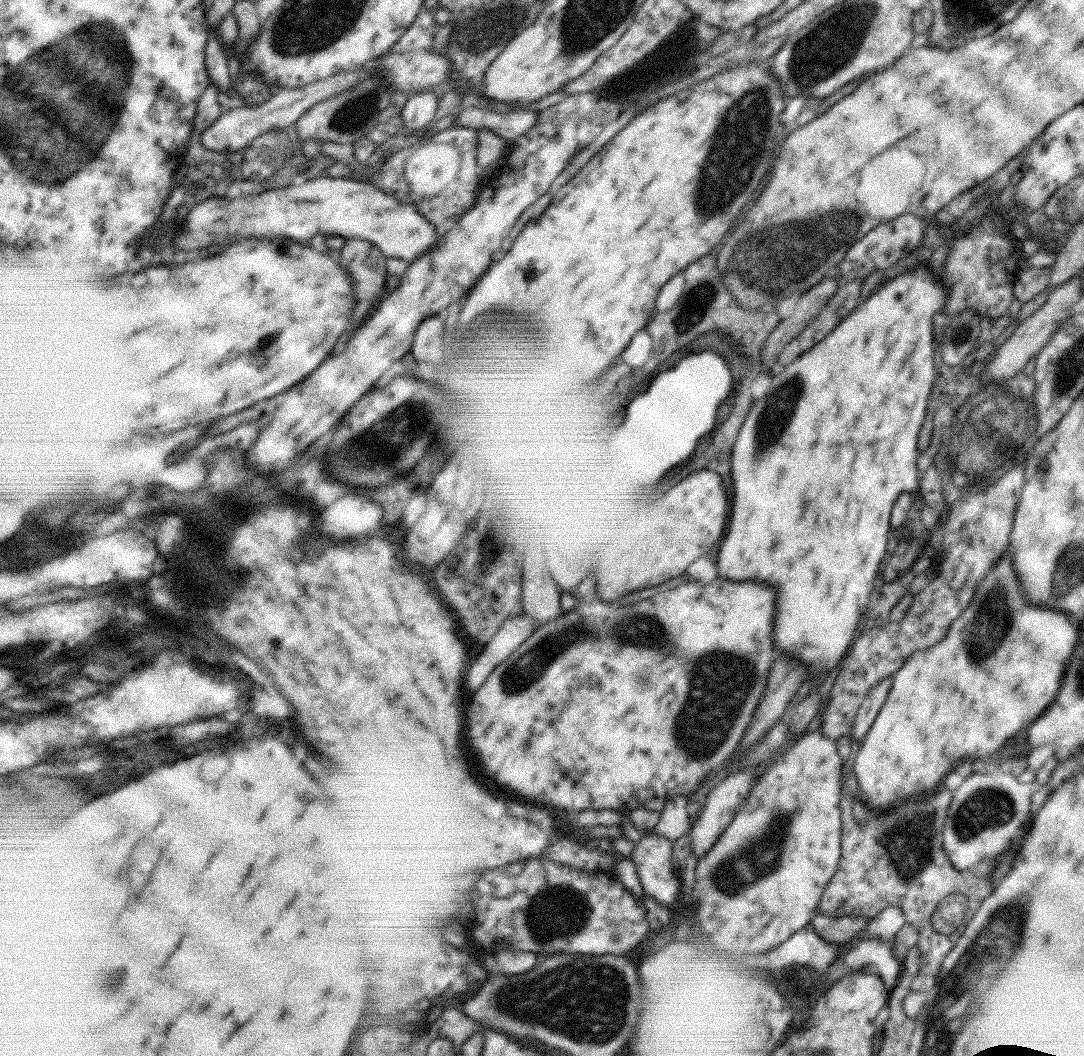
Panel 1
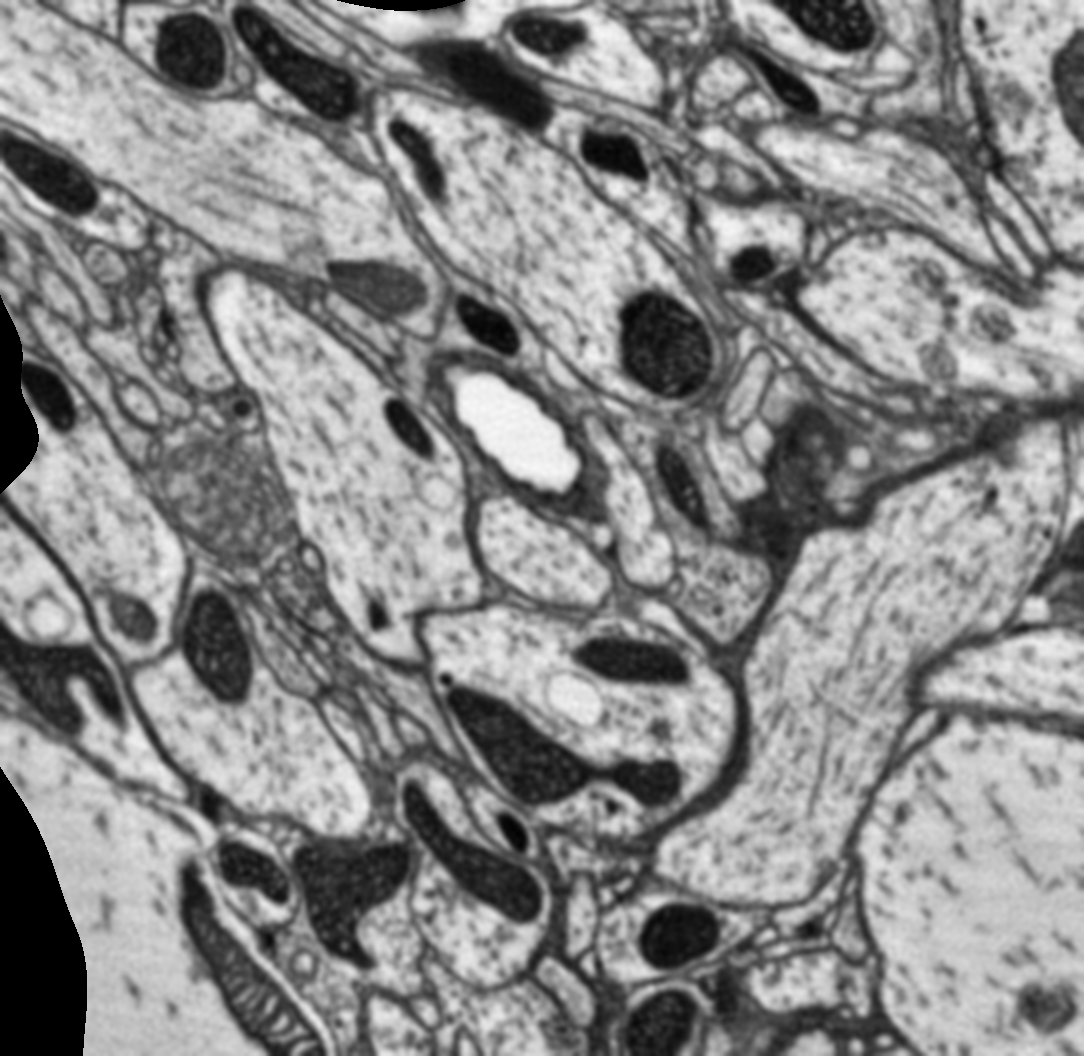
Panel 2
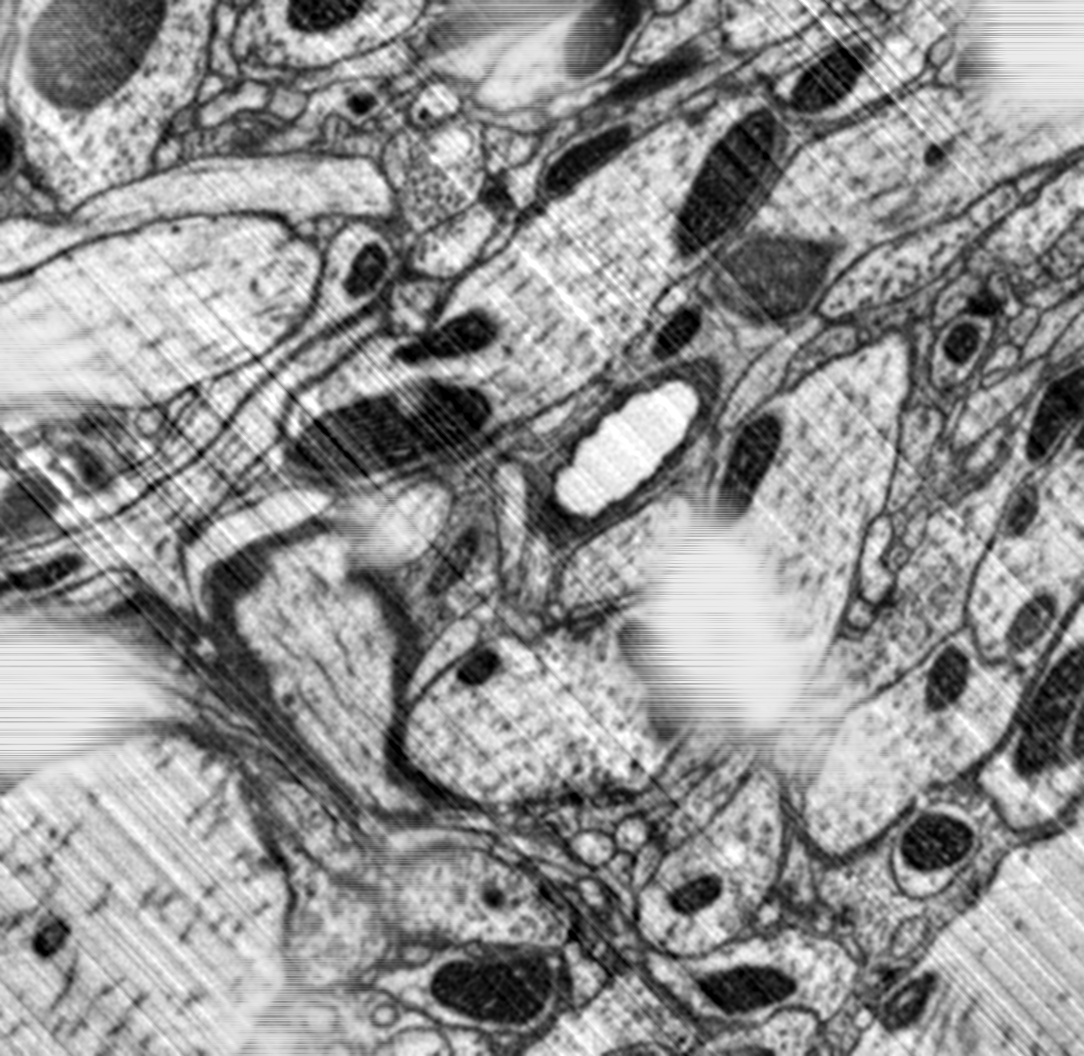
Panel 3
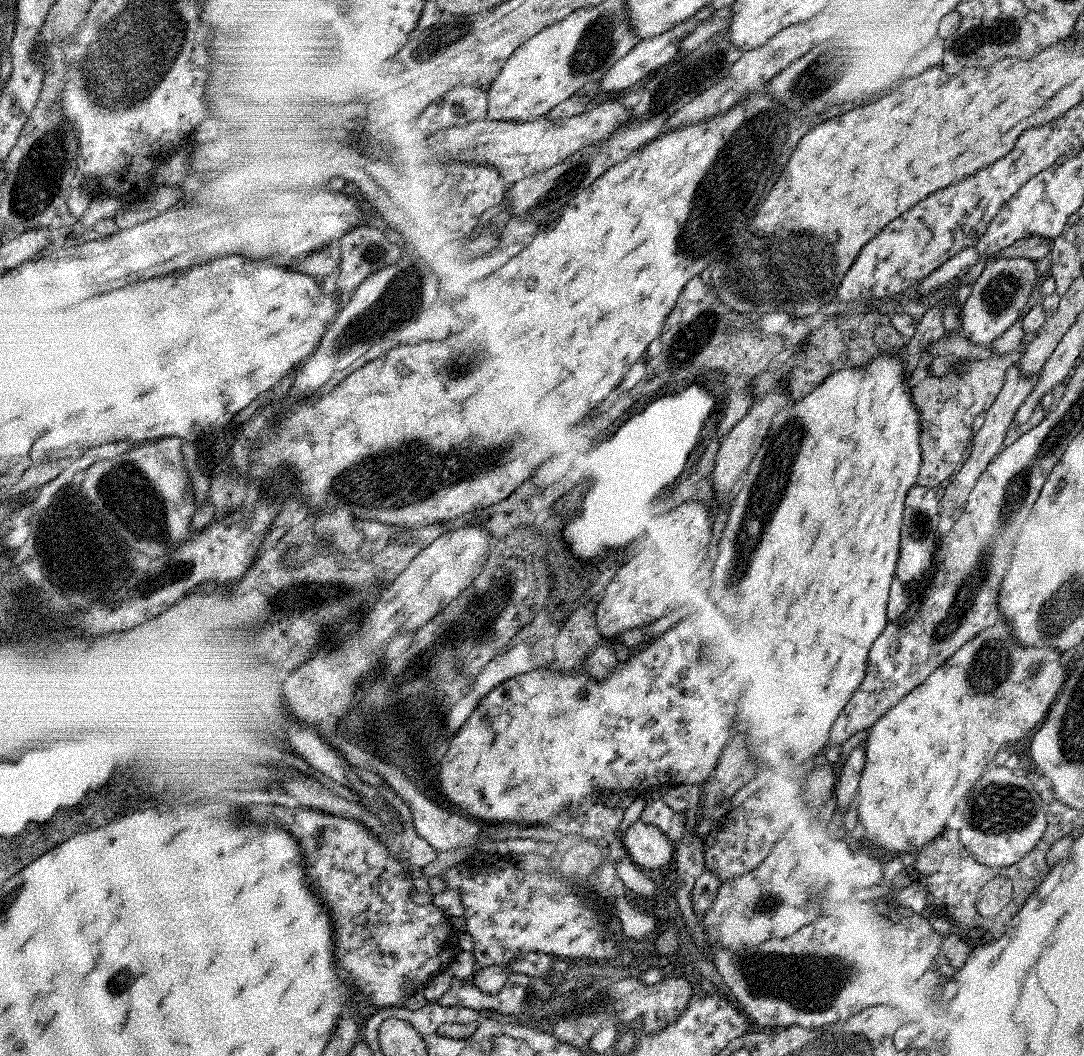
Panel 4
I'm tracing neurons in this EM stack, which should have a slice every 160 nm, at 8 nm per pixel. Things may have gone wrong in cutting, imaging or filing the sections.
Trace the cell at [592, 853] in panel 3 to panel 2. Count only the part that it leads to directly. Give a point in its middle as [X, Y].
[583, 910]

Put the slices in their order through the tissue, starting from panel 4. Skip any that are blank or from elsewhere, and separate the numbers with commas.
4, 3, 1, 2

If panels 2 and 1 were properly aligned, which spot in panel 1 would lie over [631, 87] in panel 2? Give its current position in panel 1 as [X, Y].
[542, 64]

